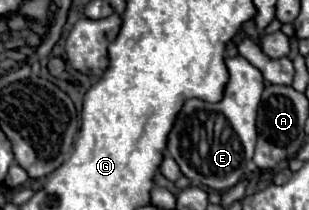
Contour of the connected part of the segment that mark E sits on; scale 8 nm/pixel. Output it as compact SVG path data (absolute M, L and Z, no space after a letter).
M226 58L230 80L224 100L208 104L204 100L188 100L176 118L168 136L168 154L178 162L182 174L212 190L228 190L240 182L256 146L256 108L264 90L264 78L246 58Z

